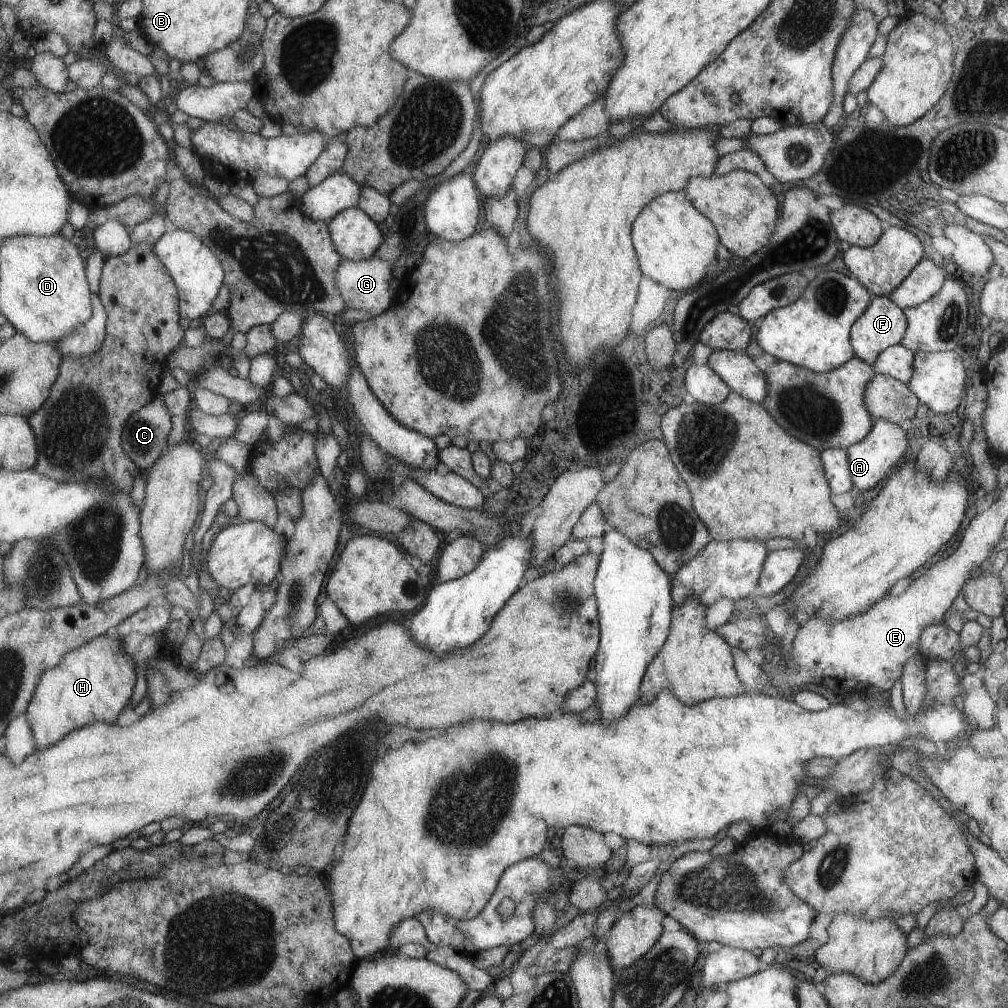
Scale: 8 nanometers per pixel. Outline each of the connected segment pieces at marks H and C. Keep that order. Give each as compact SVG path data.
M99 636L87 642L82 648L71 650L65 654L59 666L45 670L43 678L39 680L39 687L35 694L35 700L31 702L27 710L29 722L35 732L35 742L37 750L47 750L53 744L57 744L61 738L65 738L69 732L93 724L93 722L115 723L121 711L128 706L128 701L132 694L132 689L136 682L135 664L133 656L127 654L123 648L124 640L121 636L113 640Z
M155 394L155 398L135 410L123 426L123 452L140 470L149 468L162 454L171 430L171 418L163 404L163 395Z

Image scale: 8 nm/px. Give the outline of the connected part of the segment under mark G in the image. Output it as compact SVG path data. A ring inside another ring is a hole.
M370 257L359 261L339 258L333 278L335 278L335 288L339 290L346 309L363 310L369 316L375 317L391 305L391 294L393 294L389 292L391 274L394 274L394 267L389 262L377 258Z

